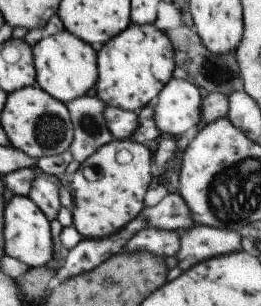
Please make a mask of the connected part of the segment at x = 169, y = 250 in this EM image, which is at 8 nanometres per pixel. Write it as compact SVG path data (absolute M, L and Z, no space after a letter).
M147 226L128 240L123 251L150 252L162 257L176 256L181 246L178 231Z

